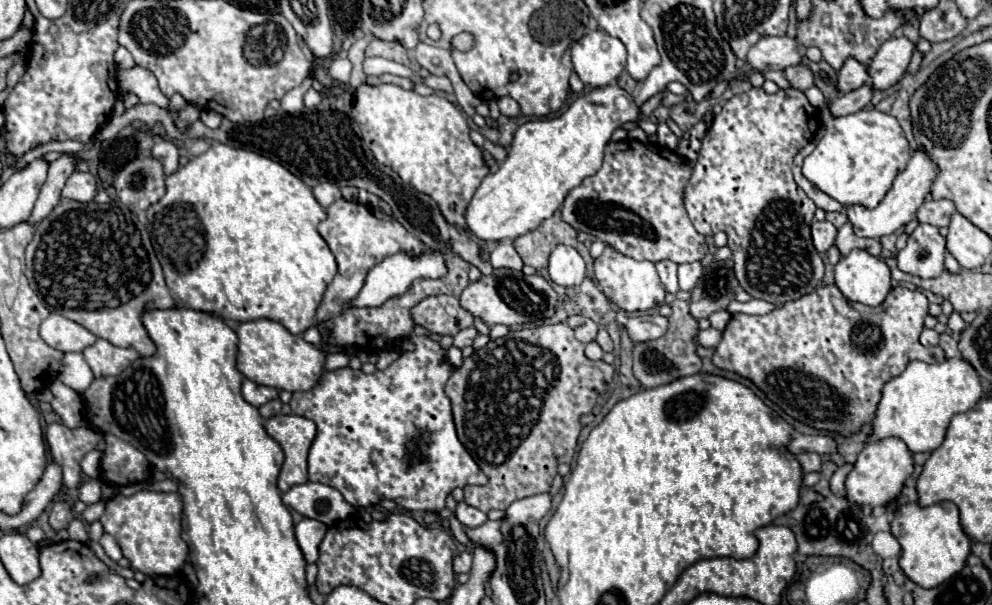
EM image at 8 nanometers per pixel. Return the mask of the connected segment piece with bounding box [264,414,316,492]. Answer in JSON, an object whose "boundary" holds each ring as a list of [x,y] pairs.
{"boundary":[[[276,414],[266,420],[264,426],[266,432],[282,446],[282,452],[286,456],[278,476],[278,488],[286,492],[296,484],[308,482],[306,458],[316,436],[316,424],[304,416]]]}

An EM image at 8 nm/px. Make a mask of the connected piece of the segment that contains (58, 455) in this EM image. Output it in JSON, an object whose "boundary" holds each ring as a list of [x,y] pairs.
{"boundary":[[[50,424],[46,430],[46,440],[52,450],[52,458],[62,466],[64,470],[64,486],[68,488],[78,488],[82,482],[82,470],[80,470],[80,460],[84,458],[86,452],[94,450],[102,434],[96,432],[94,428],[80,426],[76,430],[66,428],[64,424]]]}

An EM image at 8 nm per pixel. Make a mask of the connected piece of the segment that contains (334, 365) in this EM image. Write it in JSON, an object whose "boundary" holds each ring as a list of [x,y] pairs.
{"boundary":[[[340,352],[340,353],[333,353],[328,354],[329,356],[326,357],[326,363],[325,363],[325,370],[326,371],[333,371],[340,368],[347,367],[349,364],[349,355]]]}

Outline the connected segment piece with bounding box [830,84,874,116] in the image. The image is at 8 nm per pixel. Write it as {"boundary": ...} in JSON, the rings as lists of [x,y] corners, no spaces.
{"boundary":[[[864,84],[858,90],[852,90],[848,94],[842,94],[840,98],[836,98],[830,104],[830,112],[834,116],[844,116],[844,114],[858,112],[858,110],[862,110],[862,108],[868,106],[868,102],[872,100],[872,94],[874,94],[872,84]]]}

